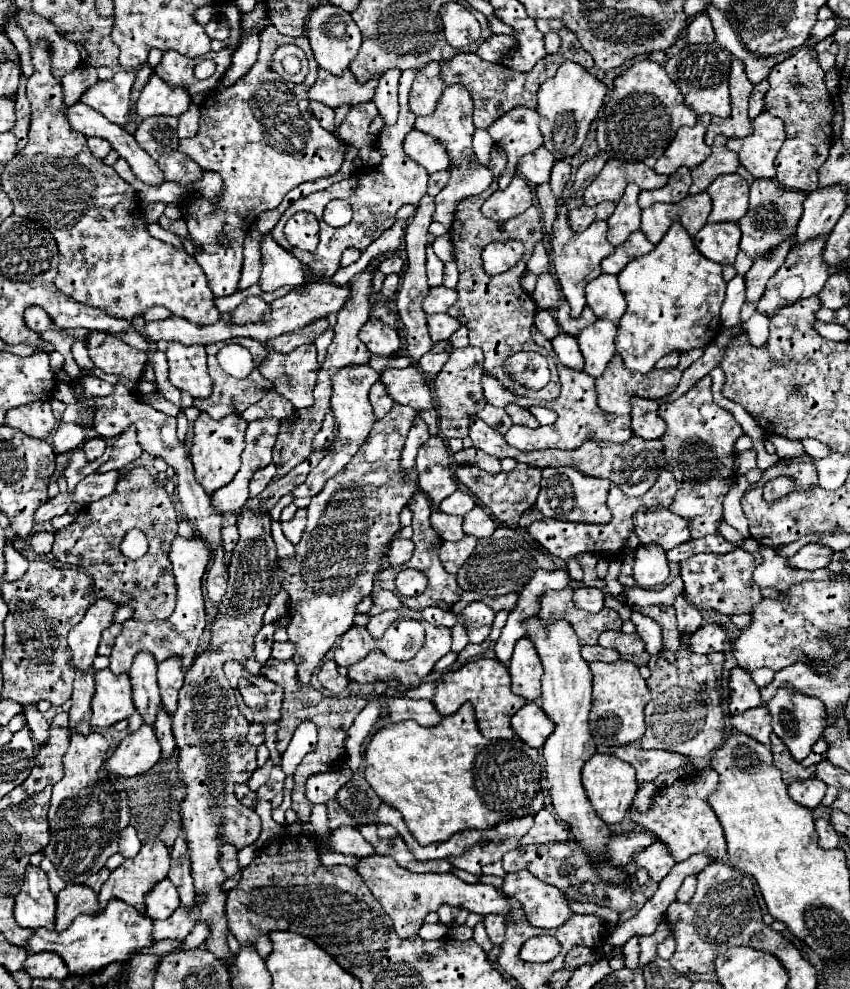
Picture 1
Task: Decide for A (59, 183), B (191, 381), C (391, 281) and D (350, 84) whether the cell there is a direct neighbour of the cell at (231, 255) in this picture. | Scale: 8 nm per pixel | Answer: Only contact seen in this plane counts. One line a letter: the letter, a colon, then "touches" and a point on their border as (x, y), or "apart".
A: touches (204, 275)
B: apart
C: apart
D: touches (312, 84)

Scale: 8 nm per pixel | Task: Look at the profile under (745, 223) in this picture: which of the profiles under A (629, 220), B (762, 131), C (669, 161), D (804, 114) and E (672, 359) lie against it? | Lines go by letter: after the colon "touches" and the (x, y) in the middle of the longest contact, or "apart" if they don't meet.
A: apart
B: touches (766, 177)
C: apart
D: touches (790, 188)
E: apart

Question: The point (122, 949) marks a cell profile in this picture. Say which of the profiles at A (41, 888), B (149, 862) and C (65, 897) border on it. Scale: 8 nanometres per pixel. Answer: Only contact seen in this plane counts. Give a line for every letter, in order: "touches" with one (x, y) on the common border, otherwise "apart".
A: touches (45, 928)
B: touches (126, 903)
C: touches (75, 919)

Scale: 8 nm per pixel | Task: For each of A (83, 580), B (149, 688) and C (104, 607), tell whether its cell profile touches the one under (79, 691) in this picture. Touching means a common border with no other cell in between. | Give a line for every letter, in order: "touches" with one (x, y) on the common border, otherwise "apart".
A: touches (72, 684)
B: apart
C: touches (84, 671)

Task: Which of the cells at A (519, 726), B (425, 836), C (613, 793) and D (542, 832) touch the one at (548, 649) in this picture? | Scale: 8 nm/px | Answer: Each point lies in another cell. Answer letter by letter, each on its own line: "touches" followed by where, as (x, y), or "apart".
A: touches (552, 721)
B: touches (543, 768)
C: touches (586, 793)
D: touches (554, 813)

